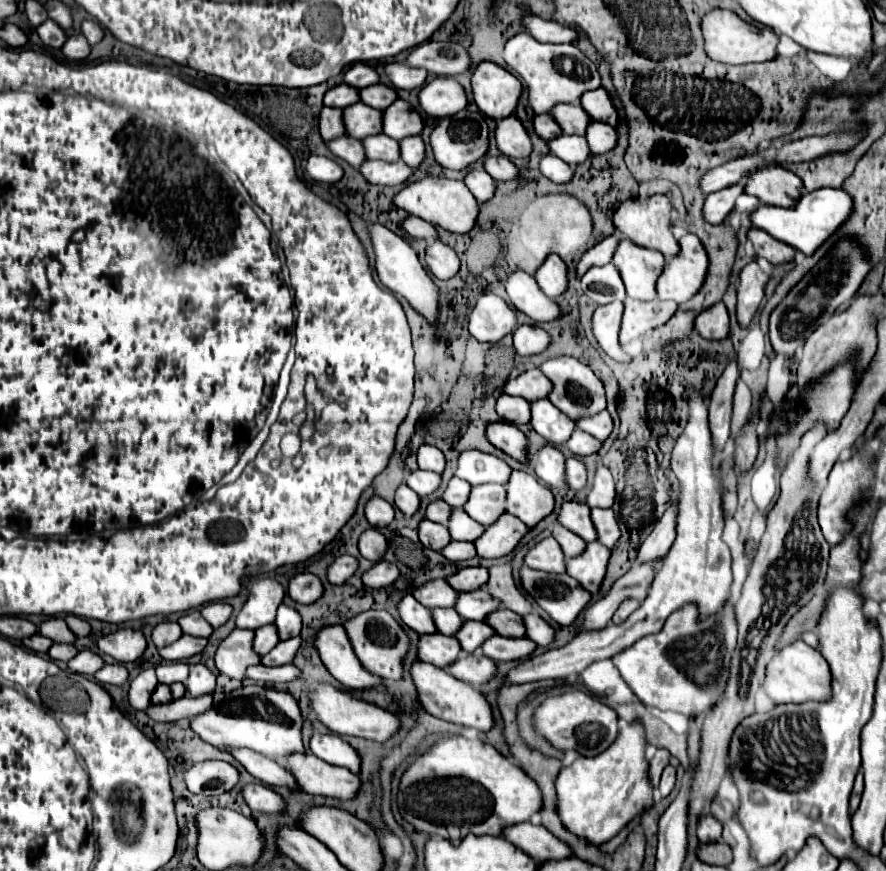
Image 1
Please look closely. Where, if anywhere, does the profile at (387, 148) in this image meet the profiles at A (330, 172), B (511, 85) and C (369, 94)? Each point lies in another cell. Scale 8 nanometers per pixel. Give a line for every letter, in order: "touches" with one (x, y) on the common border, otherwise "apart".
A: apart
B: apart
C: apart

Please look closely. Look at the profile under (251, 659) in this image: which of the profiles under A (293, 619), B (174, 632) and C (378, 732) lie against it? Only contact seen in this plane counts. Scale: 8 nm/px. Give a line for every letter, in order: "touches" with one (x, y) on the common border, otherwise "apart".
A: apart
B: apart
C: apart

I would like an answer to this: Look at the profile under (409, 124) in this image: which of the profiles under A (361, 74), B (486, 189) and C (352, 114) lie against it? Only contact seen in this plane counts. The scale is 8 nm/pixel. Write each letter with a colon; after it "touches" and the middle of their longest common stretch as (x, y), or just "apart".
A: apart
B: apart
C: touches (382, 121)

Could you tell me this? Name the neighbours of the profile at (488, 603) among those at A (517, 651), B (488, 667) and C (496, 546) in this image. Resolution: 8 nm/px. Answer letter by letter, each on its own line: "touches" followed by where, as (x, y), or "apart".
A: apart
B: apart
C: apart

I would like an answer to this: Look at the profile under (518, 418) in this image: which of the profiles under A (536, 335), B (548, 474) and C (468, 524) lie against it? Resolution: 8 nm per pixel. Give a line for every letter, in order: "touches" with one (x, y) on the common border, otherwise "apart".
A: apart
B: apart
C: apart

